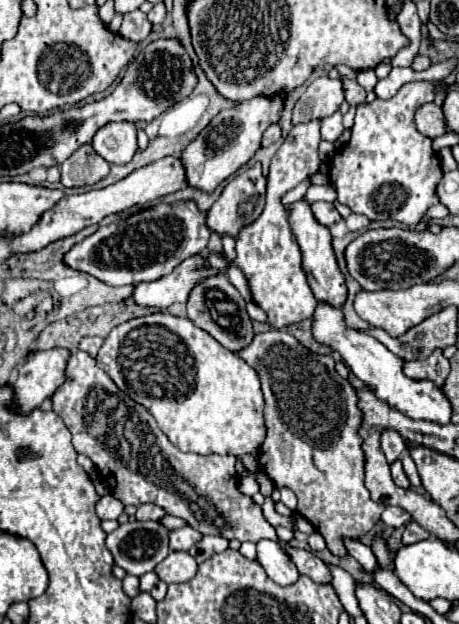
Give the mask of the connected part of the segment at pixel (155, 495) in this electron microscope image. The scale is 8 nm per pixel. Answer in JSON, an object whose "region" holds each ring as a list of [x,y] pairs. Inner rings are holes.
{"region":[[[72,351],[66,365],[66,381],[52,395],[52,411],[62,417],[64,425],[72,433],[72,445],[78,453],[92,459],[98,473],[104,477],[110,493],[122,505],[144,505],[154,503],[168,515],[184,519],[190,527],[202,535],[220,535],[238,541],[276,541],[298,567],[300,575],[310,577],[318,585],[332,585],[330,567],[312,551],[296,549],[278,539],[276,529],[264,519],[262,507],[252,497],[238,491],[236,457],[232,455],[196,455],[184,453],[168,441],[158,427],[156,419],[132,401],[126,393],[122,395],[114,381],[96,365],[96,361],[84,351]],[[92,389],[106,391],[106,399],[92,415],[86,413],[86,399]]]}

